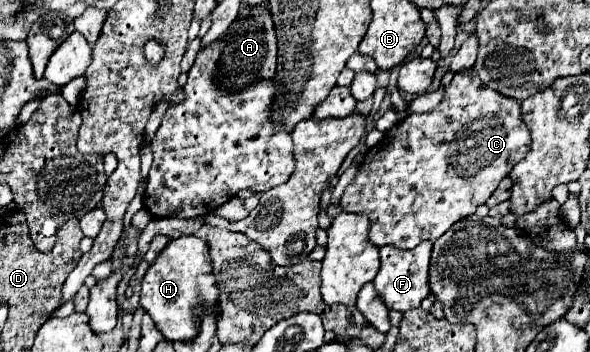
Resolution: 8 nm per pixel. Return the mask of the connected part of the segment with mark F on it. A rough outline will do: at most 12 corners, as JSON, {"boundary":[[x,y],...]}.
{"boundary":[[433,241],[379,249],[375,289],[405,313],[429,297]]}

